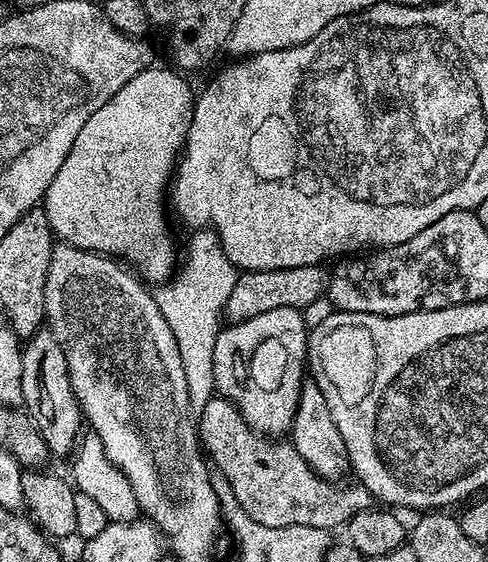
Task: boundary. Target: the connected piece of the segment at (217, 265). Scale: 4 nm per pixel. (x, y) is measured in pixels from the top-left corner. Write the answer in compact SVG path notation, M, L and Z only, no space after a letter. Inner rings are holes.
M199 230L194 233L191 245L187 248L187 257L182 257L177 271L166 284L158 285L153 295L159 307L161 318L169 326L181 354L183 377L187 383L187 398L192 405L202 406L215 392L213 378L213 346L215 335L221 327L221 311L233 294L239 272L219 245L219 237L211 230Z

